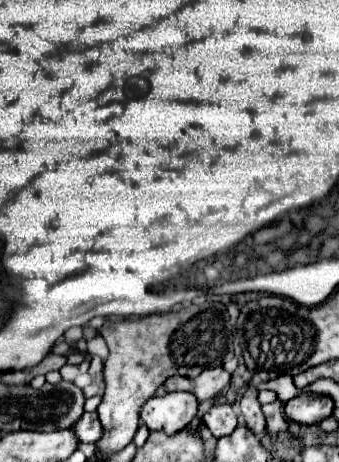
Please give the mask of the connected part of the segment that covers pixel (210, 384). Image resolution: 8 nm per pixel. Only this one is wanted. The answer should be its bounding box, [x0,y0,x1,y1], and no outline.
[163,368,231,400]

